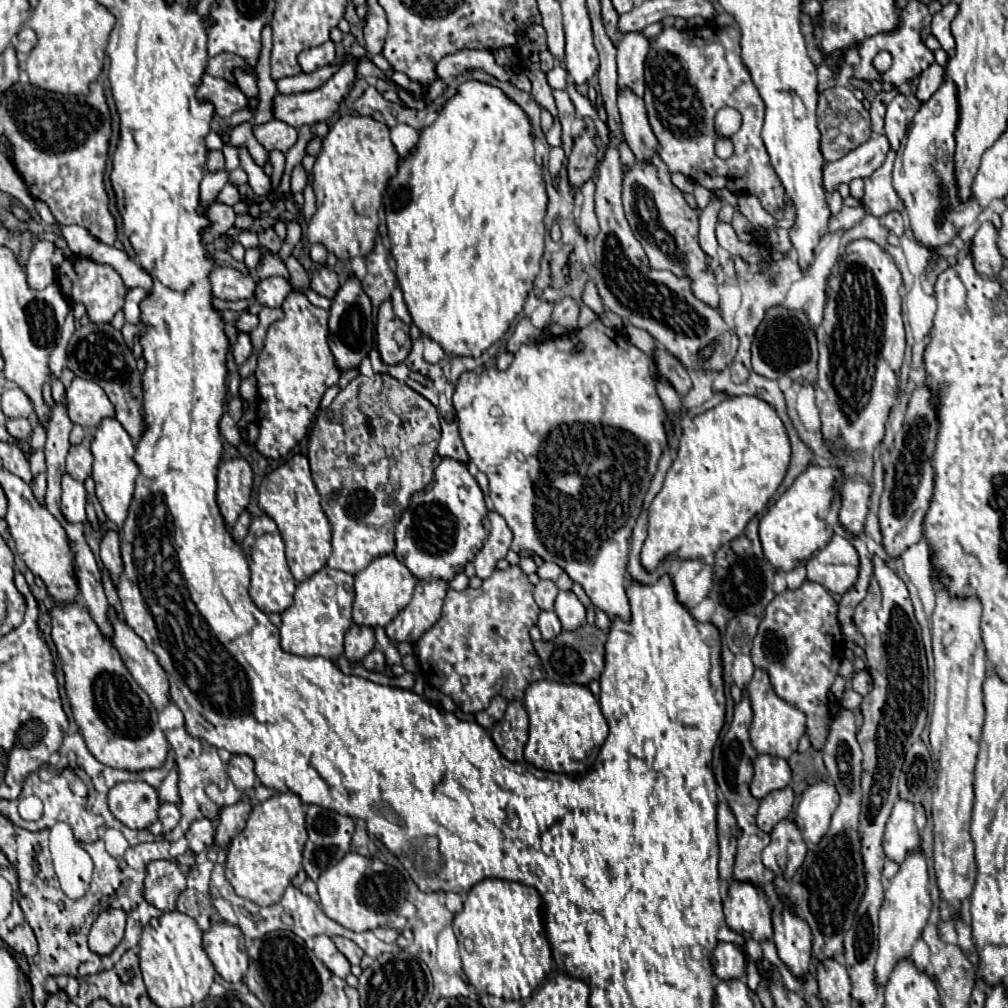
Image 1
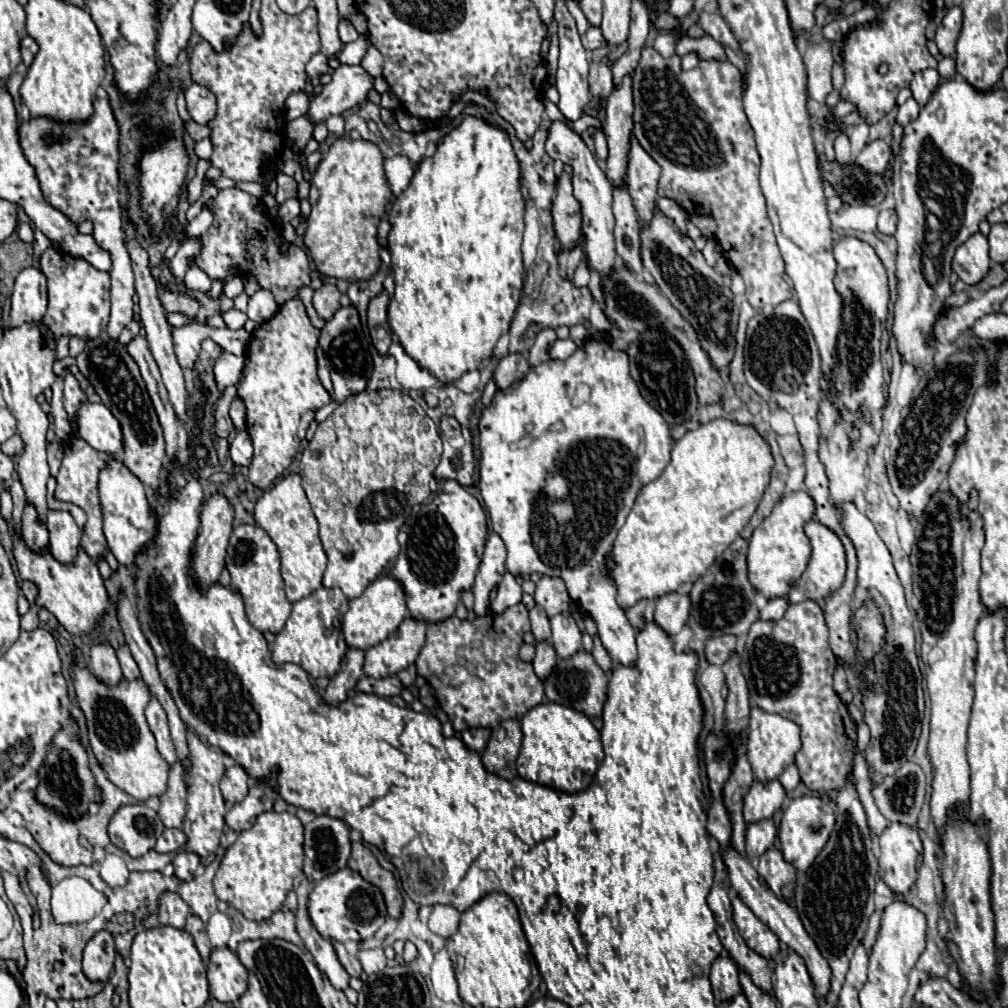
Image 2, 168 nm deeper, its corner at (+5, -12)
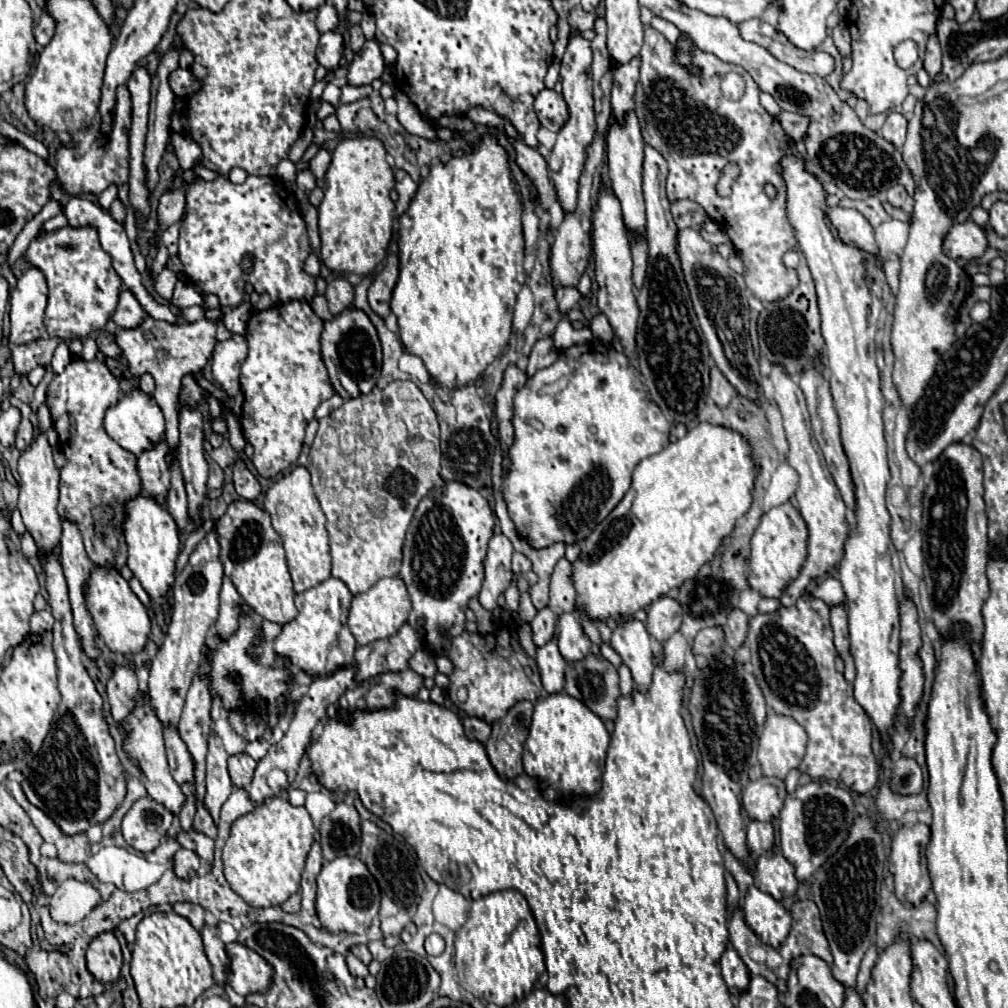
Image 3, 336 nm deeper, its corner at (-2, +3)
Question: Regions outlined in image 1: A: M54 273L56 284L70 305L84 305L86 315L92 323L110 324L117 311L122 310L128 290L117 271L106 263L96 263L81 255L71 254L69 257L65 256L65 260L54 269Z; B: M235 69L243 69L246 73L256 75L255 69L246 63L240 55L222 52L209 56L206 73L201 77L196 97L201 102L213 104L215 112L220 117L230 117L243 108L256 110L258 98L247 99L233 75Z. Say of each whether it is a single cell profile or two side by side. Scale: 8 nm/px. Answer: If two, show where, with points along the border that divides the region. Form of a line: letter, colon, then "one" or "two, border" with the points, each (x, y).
A: one
B: two, border (206, 73), (222, 77), (237, 86)

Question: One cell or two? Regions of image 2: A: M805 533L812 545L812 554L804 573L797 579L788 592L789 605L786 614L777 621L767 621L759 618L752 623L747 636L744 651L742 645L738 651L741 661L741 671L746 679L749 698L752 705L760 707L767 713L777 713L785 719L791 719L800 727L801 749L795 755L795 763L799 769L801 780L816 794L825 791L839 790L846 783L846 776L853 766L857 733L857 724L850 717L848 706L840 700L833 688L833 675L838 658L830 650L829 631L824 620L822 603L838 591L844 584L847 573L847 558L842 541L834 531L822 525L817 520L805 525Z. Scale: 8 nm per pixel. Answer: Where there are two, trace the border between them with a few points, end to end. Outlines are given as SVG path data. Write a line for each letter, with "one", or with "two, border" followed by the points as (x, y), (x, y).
A: two, border (821, 603), (806, 599), (791, 604)

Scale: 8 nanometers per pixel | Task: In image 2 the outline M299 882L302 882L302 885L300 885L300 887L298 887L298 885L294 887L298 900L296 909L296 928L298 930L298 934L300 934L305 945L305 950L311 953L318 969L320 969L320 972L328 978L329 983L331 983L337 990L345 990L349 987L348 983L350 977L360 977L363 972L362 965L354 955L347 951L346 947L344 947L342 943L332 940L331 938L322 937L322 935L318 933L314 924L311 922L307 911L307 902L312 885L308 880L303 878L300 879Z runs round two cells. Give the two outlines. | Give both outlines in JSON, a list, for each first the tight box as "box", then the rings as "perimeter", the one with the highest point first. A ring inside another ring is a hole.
[{"box":[294,879,350,990],"perimeter":[[[300,879],[302,885],[294,887],[298,905],[296,909],[296,928],[305,945],[305,950],[310,952],[320,972],[328,978],[329,983],[337,990],[345,990],[349,987],[350,975],[340,964],[340,960],[327,938],[322,937],[315,929],[308,916],[307,902],[312,885],[308,880]]]},{"box":[327,938,363,977],"perimeter":[[[327,938],[327,941],[334,946],[335,953],[340,960],[340,964],[344,967],[345,971],[348,972],[350,977],[360,977],[361,973],[363,972],[362,965],[358,959],[350,954],[346,947],[339,941],[332,940],[331,938]]]}]

